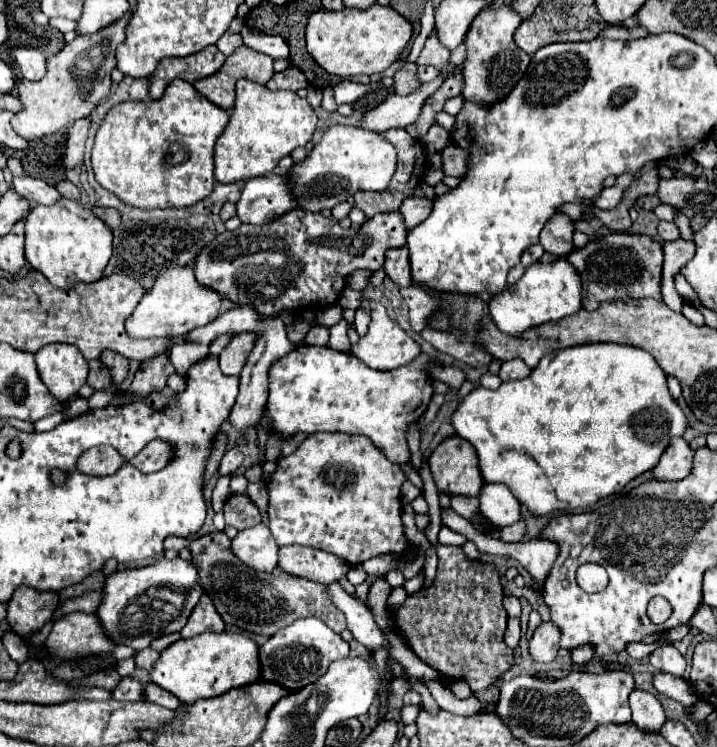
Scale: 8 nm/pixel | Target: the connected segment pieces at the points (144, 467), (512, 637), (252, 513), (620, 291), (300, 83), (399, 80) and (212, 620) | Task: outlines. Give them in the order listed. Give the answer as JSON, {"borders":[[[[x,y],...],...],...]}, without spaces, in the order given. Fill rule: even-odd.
{"borders":[[[[152,440],[146,444],[146,448],[132,460],[132,466],[136,466],[142,472],[158,472],[166,468],[174,458],[174,448],[166,440]]],[[[508,618],[508,630],[506,630],[506,644],[516,648],[520,642],[520,618]]],[[[230,496],[224,504],[226,526],[234,526],[236,530],[244,530],[260,524],[260,512],[248,496]]],[[[634,232],[608,234],[588,242],[584,248],[576,248],[568,260],[582,276],[586,310],[596,310],[600,302],[616,302],[628,298],[656,298],[662,300],[662,246],[648,236]]],[[[290,66],[288,70],[284,70],[280,74],[274,74],[268,80],[266,88],[270,88],[270,90],[292,90],[292,92],[296,92],[300,88],[308,88],[308,80],[306,80],[306,76],[304,76],[302,70]]],[[[406,64],[402,70],[394,74],[394,92],[400,96],[412,94],[420,86],[416,64]]],[[[204,596],[200,600],[200,606],[196,606],[196,610],[188,618],[188,622],[180,634],[182,634],[182,638],[192,638],[192,636],[198,636],[200,632],[224,632],[224,620],[216,612],[216,608],[208,596]]]]}

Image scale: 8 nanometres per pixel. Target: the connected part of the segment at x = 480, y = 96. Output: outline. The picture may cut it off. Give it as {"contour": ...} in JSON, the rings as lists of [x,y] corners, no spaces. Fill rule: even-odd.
{"contour":[[[502,6],[500,10],[484,8],[474,18],[466,34],[468,58],[462,64],[462,72],[466,80],[462,98],[466,98],[472,104],[490,106],[490,104],[502,102],[512,92],[512,88],[518,84],[518,80],[524,76],[530,64],[530,56],[524,50],[520,50],[512,40],[514,30],[520,26],[520,22],[522,22],[520,16],[510,6]]]}

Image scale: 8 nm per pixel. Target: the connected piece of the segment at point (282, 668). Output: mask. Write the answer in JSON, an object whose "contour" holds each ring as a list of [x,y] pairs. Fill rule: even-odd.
{"contour":[[[304,618],[280,630],[280,634],[274,634],[264,646],[260,646],[260,678],[268,682],[278,682],[288,690],[300,690],[306,684],[316,682],[316,678],[320,678],[320,674],[326,672],[330,662],[346,656],[348,642],[344,642],[340,634],[332,632],[318,618]]]}

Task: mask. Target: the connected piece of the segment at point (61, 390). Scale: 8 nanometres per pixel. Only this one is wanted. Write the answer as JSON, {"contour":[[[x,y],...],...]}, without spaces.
{"contour":[[[48,344],[36,352],[38,374],[62,402],[78,394],[88,378],[88,362],[72,344]]]}

